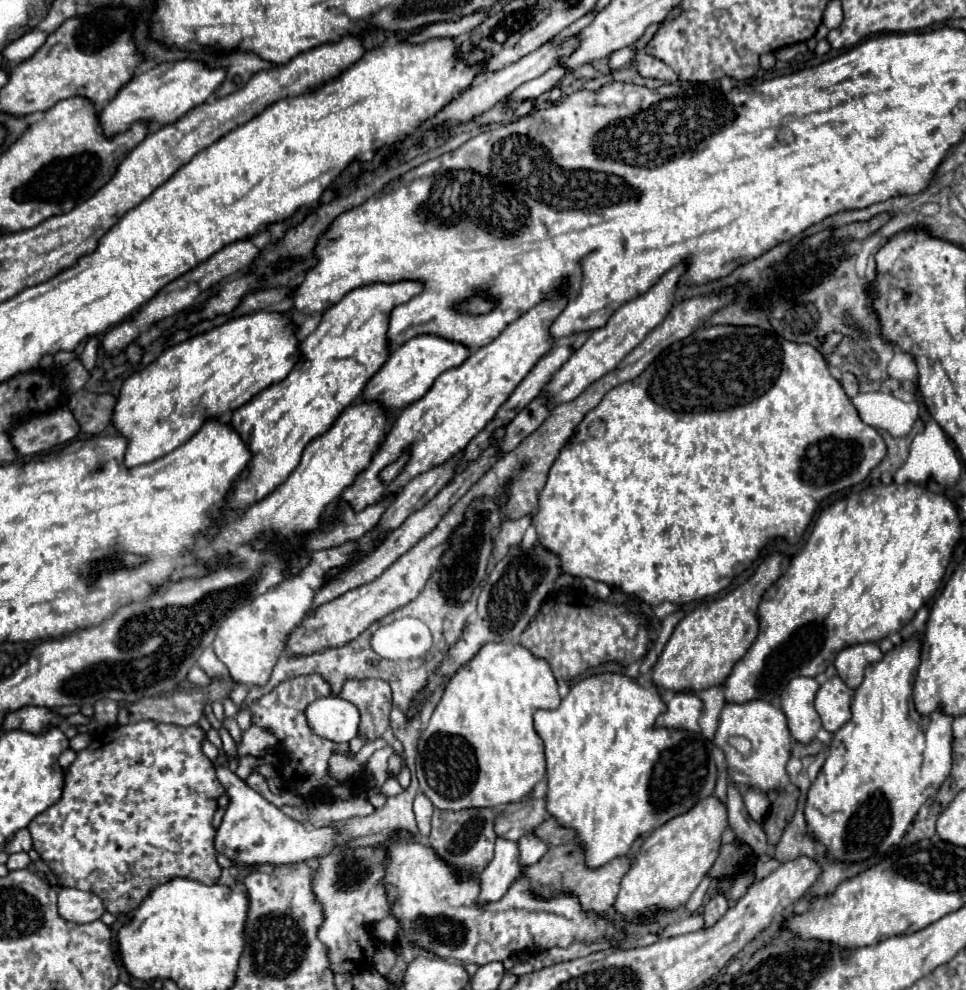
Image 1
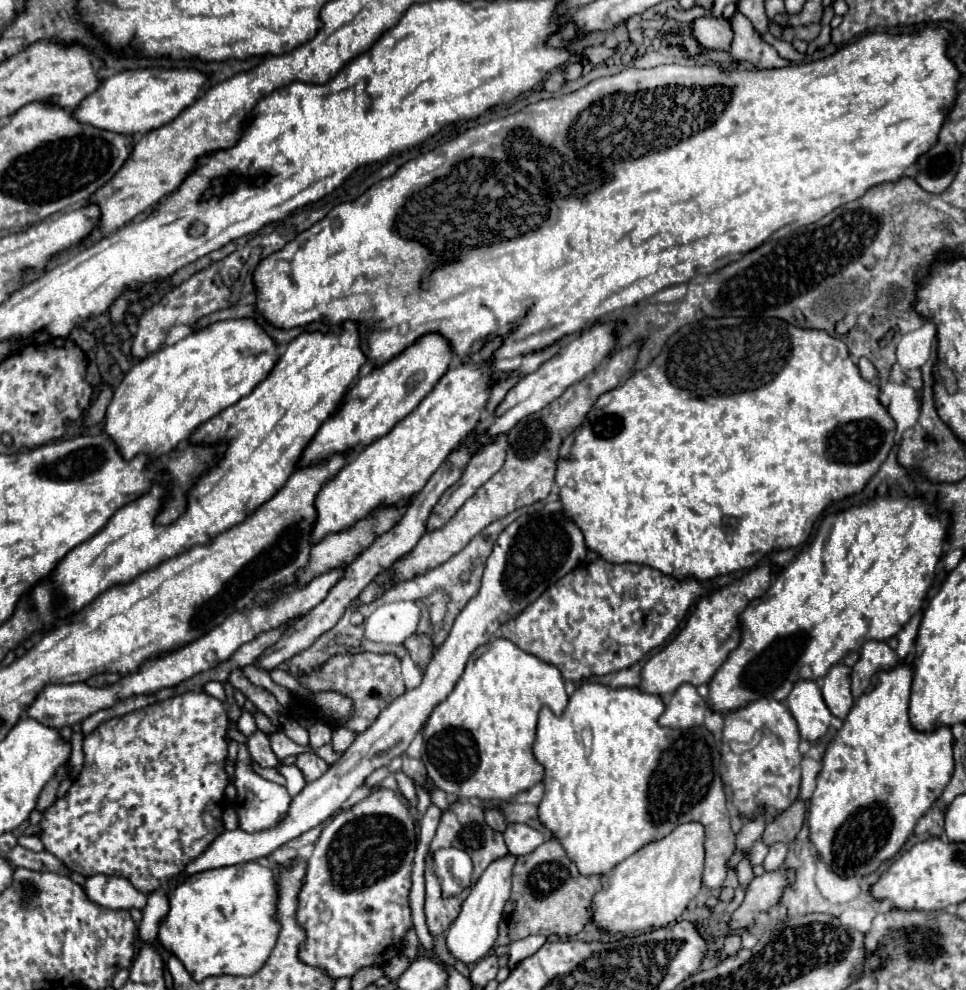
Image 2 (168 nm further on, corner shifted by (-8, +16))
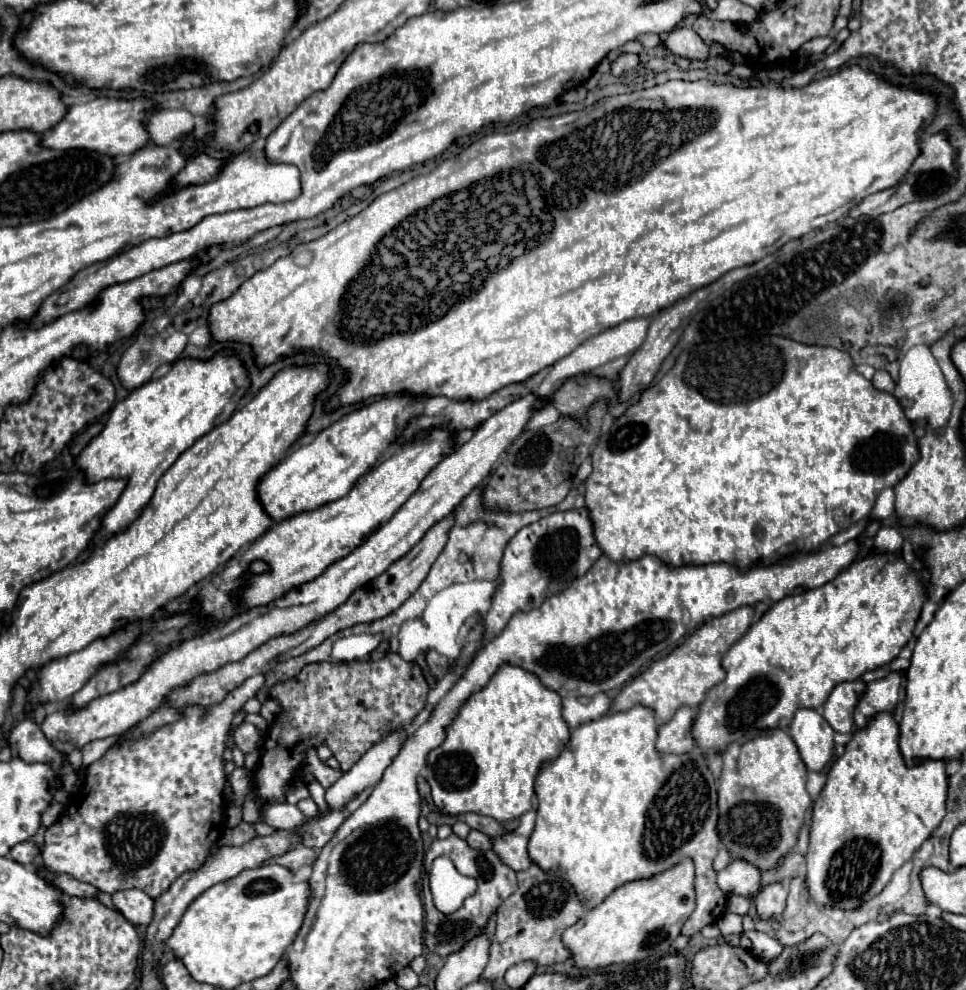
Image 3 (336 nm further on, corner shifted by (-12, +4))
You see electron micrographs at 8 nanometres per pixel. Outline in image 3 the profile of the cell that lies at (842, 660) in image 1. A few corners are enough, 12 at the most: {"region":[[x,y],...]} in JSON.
{"region":[[900,674],[868,682],[854,710],[856,728],[894,710]]}

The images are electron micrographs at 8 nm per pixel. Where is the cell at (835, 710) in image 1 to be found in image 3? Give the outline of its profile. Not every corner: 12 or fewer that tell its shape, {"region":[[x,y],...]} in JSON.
{"region":[[862,680],[838,684],[824,718],[842,734],[854,730],[854,706]]}

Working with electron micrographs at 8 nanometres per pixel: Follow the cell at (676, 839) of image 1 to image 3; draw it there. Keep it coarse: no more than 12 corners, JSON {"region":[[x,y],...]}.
{"region":[[694,862],[616,888],[562,934],[586,970],[670,950]]}

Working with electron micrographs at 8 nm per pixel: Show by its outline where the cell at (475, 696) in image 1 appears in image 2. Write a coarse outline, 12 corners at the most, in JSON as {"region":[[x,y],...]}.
{"region":[[480,646],[424,726],[430,780],[512,800],[544,776],[538,712],[560,670]]}

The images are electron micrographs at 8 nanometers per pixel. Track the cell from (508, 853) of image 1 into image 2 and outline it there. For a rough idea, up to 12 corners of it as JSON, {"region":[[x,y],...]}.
{"region":[[496,860],[472,886],[446,932],[456,960],[494,948],[512,888],[512,860]]}

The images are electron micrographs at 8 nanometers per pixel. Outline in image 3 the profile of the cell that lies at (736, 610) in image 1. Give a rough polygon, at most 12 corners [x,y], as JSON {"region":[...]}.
{"region":[[754,606],[706,620],[614,698],[668,722],[724,680]]}

